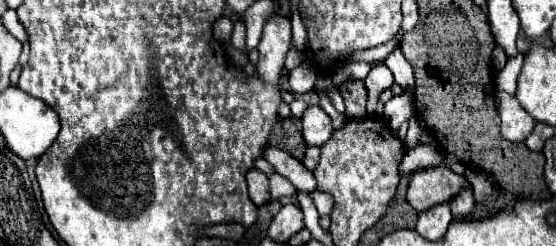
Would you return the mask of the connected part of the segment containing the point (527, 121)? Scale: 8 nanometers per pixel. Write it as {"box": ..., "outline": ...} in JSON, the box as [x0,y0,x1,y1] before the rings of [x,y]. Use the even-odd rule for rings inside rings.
{"box":[498,93,534,143],"outline":[[[498,93],[498,113],[502,119],[500,129],[502,129],[504,139],[508,139],[512,143],[520,143],[532,133],[534,119],[520,107],[516,97]]]}

